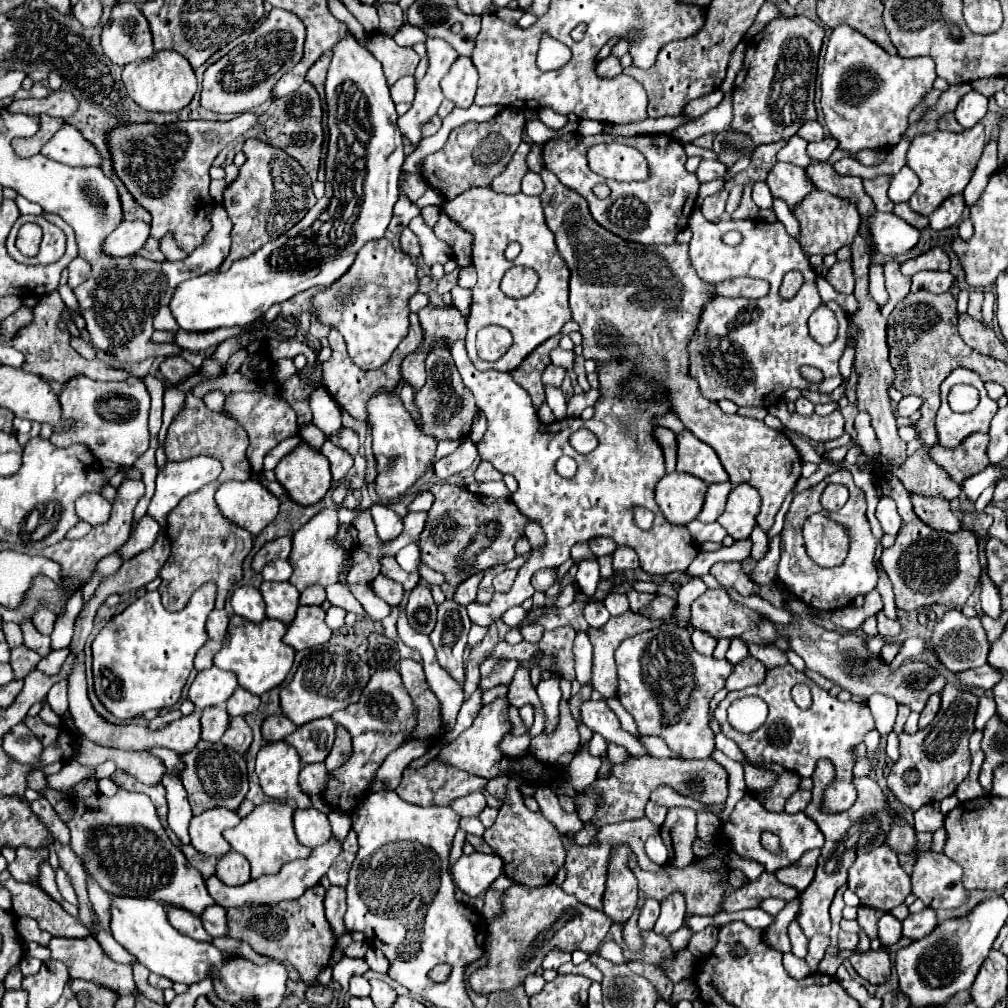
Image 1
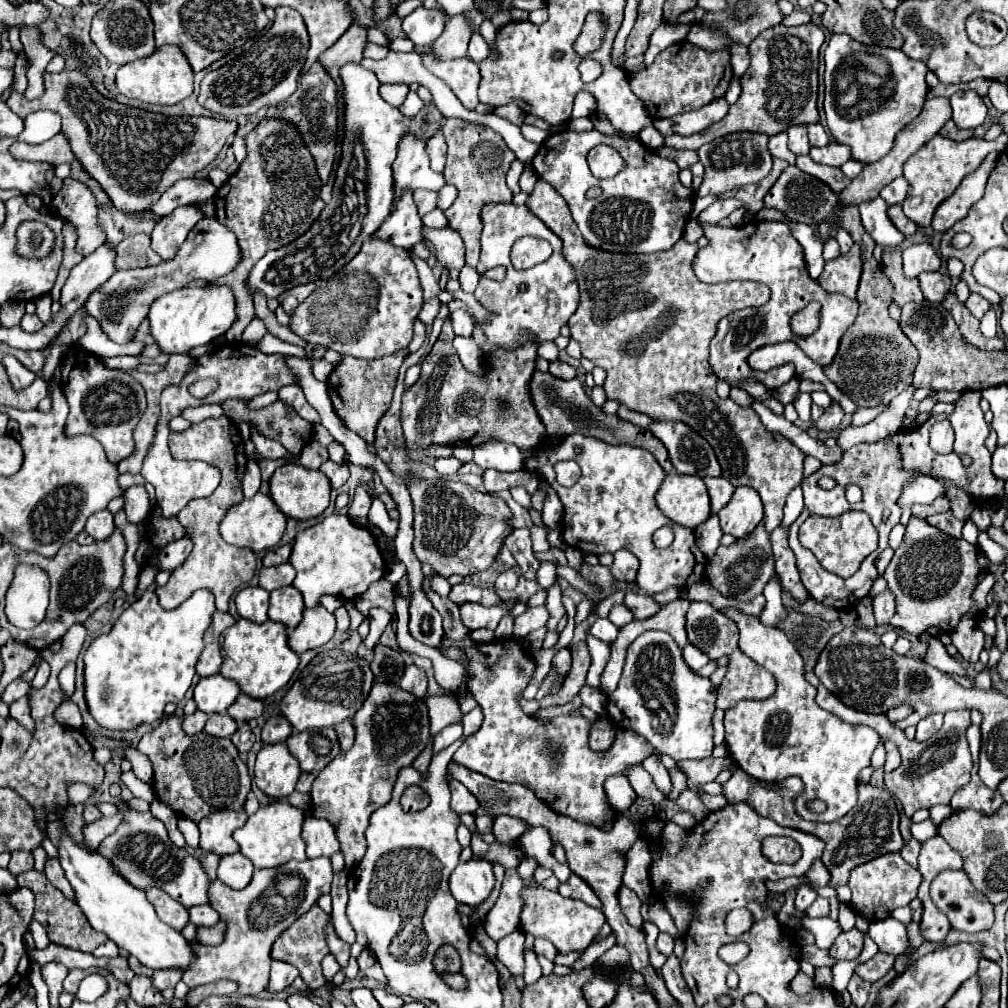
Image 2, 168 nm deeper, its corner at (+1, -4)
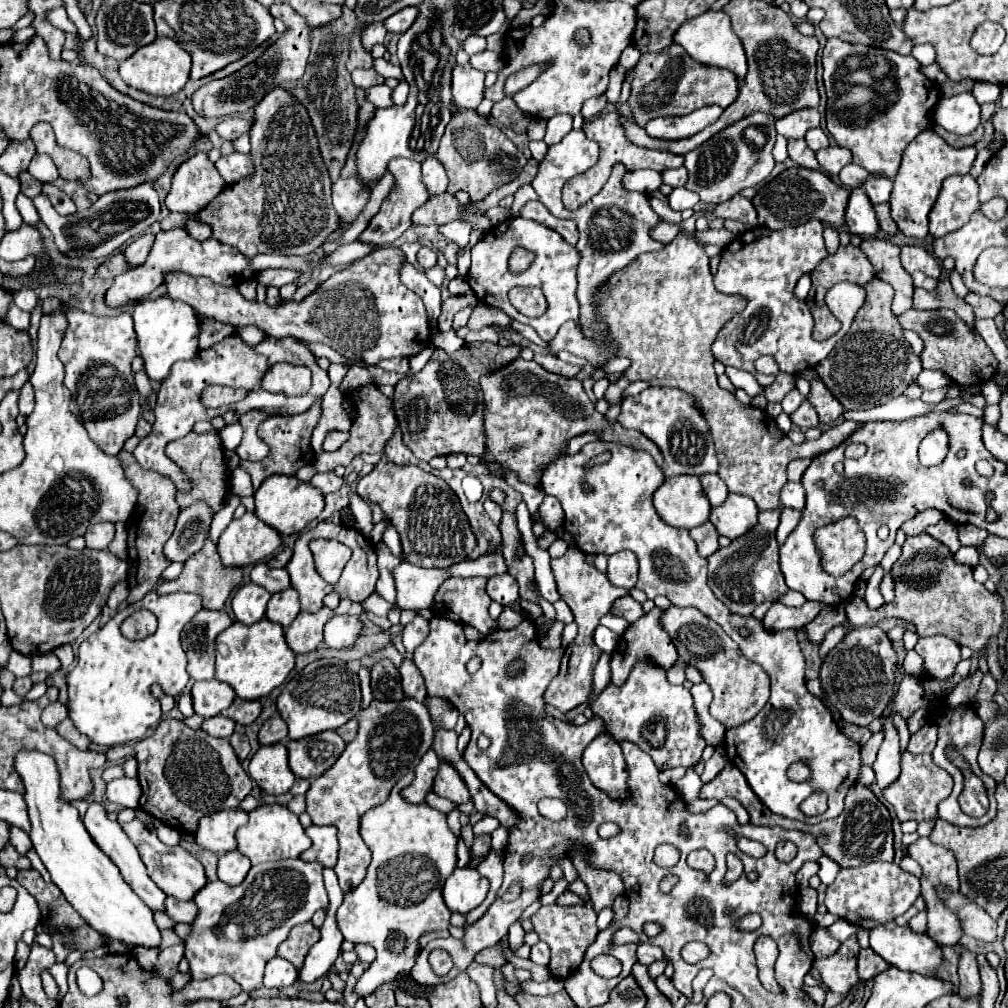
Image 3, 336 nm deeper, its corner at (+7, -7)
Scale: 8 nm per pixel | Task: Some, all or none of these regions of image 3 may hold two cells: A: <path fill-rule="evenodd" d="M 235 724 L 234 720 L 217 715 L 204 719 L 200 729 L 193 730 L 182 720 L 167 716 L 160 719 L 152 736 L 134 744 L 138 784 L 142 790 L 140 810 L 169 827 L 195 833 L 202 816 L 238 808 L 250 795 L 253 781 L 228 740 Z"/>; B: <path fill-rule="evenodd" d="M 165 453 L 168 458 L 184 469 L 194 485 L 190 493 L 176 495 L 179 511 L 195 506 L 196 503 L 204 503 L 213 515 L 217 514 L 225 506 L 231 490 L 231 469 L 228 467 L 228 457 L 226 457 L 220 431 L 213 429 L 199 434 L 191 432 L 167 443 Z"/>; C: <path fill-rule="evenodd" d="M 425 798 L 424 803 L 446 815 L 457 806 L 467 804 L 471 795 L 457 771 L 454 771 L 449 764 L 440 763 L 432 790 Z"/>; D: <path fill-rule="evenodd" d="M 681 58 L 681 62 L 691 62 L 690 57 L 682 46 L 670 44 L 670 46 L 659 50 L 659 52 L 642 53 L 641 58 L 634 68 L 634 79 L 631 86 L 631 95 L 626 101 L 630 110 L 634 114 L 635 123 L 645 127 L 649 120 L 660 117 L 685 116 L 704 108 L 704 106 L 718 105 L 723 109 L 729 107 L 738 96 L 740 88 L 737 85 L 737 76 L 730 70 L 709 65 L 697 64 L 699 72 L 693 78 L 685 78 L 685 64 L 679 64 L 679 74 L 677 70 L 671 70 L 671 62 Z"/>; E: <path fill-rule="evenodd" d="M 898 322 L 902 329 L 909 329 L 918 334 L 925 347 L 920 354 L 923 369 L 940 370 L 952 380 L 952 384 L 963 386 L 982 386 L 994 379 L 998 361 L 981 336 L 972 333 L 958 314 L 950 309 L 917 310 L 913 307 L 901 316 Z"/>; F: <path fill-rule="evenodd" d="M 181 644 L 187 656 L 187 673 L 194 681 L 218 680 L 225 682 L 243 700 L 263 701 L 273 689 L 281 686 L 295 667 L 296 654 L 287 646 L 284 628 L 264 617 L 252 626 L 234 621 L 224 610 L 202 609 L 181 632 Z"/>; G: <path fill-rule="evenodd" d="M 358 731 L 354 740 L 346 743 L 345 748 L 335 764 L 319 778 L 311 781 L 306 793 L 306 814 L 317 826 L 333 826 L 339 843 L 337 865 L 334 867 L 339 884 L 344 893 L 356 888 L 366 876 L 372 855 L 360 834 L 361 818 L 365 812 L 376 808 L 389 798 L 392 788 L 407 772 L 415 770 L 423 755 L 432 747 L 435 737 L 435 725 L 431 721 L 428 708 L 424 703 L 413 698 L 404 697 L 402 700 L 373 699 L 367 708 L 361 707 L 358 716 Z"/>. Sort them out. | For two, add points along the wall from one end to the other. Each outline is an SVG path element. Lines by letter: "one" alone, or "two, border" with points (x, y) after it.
A: two, border (199, 729), (203, 729), (217, 737), (228, 738)
B: one
C: two, border (432, 788), (440, 796), (449, 799), (456, 806)
D: one
E: one
F: two, border (233, 620), (216, 636), (214, 641), (214, 678)
G: one

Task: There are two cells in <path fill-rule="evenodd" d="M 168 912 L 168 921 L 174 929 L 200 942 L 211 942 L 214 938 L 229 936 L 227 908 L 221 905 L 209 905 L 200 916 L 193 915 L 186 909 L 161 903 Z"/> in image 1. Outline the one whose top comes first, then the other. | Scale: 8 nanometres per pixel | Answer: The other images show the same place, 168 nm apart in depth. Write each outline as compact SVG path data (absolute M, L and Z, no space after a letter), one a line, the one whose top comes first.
M161 903L161 905L168 912L168 921L174 929L196 941L211 942L213 940L211 933L204 929L204 925L201 925L200 916L172 904Z
M209 905L204 913L200 914L201 925L211 933L214 938L225 938L229 936L229 925L227 921L227 908L221 905Z

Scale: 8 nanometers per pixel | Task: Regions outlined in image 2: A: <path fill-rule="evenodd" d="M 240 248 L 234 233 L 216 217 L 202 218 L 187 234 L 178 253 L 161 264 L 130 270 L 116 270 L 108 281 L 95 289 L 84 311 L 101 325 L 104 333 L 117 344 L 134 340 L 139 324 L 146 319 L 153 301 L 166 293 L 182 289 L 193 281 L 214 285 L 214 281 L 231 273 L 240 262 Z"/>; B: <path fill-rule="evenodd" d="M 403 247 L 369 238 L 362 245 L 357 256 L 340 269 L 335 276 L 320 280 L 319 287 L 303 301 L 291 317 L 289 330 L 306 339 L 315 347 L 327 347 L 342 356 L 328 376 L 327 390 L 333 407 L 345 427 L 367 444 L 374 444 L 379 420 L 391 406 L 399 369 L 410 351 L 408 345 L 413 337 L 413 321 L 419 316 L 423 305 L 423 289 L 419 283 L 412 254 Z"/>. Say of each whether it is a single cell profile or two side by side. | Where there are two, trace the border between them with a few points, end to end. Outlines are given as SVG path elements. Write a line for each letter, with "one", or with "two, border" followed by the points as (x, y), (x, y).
A: one
B: two, border (406, 348), (373, 359), (361, 359), (343, 353), (341, 355)

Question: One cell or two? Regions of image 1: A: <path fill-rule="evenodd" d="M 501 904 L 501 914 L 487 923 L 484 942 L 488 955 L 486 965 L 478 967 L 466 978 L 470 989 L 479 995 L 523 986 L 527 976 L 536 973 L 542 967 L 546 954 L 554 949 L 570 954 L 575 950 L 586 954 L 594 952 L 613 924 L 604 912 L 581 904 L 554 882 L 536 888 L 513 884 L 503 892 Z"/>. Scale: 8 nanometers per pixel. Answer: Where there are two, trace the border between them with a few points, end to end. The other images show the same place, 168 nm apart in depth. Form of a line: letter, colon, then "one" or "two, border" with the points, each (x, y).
A: one

